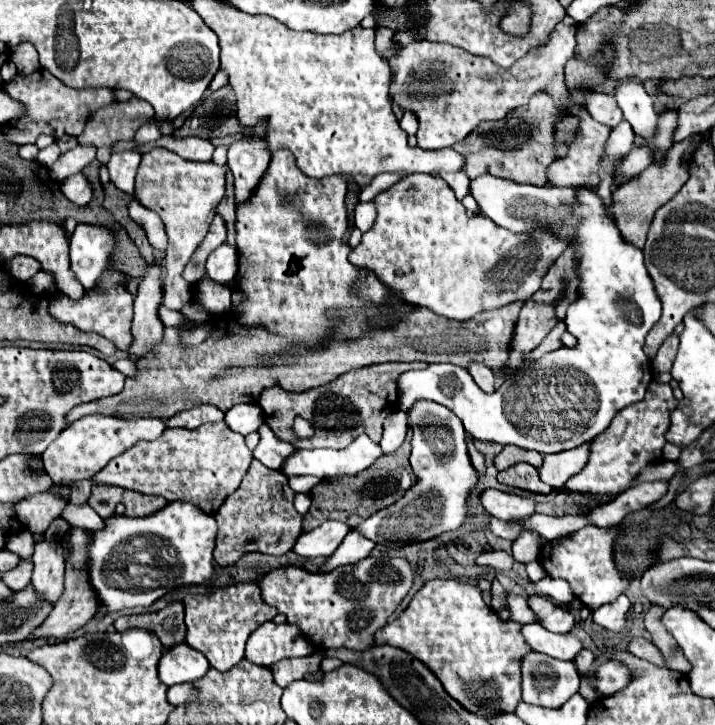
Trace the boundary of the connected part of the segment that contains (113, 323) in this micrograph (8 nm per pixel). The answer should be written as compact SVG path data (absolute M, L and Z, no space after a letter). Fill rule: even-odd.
M109 270L99 278L99 284L91 290L85 290L81 300L71 300L63 292L49 296L49 314L65 324L71 324L83 332L97 332L111 340L119 350L129 350L133 342L131 318L133 318L133 294L125 286L125 276L119 270Z

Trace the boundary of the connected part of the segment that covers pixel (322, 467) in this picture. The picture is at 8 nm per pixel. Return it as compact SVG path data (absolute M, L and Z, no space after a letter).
M361 434L343 450L295 450L283 466L285 476L311 474L317 478L333 478L343 474L359 474L381 456L379 444Z

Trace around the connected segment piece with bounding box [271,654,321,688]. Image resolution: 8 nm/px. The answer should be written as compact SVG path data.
M315 654L303 656L303 658L285 658L285 660L275 662L271 666L271 672L273 672L275 682L281 688L285 688L289 682L303 678L307 672L317 672L319 662L321 662L321 656L315 656Z

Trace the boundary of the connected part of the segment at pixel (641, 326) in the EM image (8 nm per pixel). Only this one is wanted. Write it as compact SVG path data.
M479 176L471 180L471 194L487 218L515 234L543 228L555 232L561 238L571 236L569 246L575 248L579 298L569 304L565 324L567 330L577 338L577 346L559 348L557 352L549 352L531 364L523 364L519 370L515 370L517 374L507 376L505 382L493 394L485 394L475 384L467 368L461 366L429 364L425 370L405 372L403 376L399 376L400 409L407 412L415 400L427 398L453 410L473 438L491 440L501 446L513 444L525 450L537 450L541 454L571 450L601 434L609 426L609 420L613 420L613 416L621 408L643 400L653 379L651 360L643 354L643 342L649 328L659 320L661 302L643 264L643 252L635 244L623 240L621 230L617 228L615 218L611 214L611 206L597 194L597 188L529 186L495 176Z

